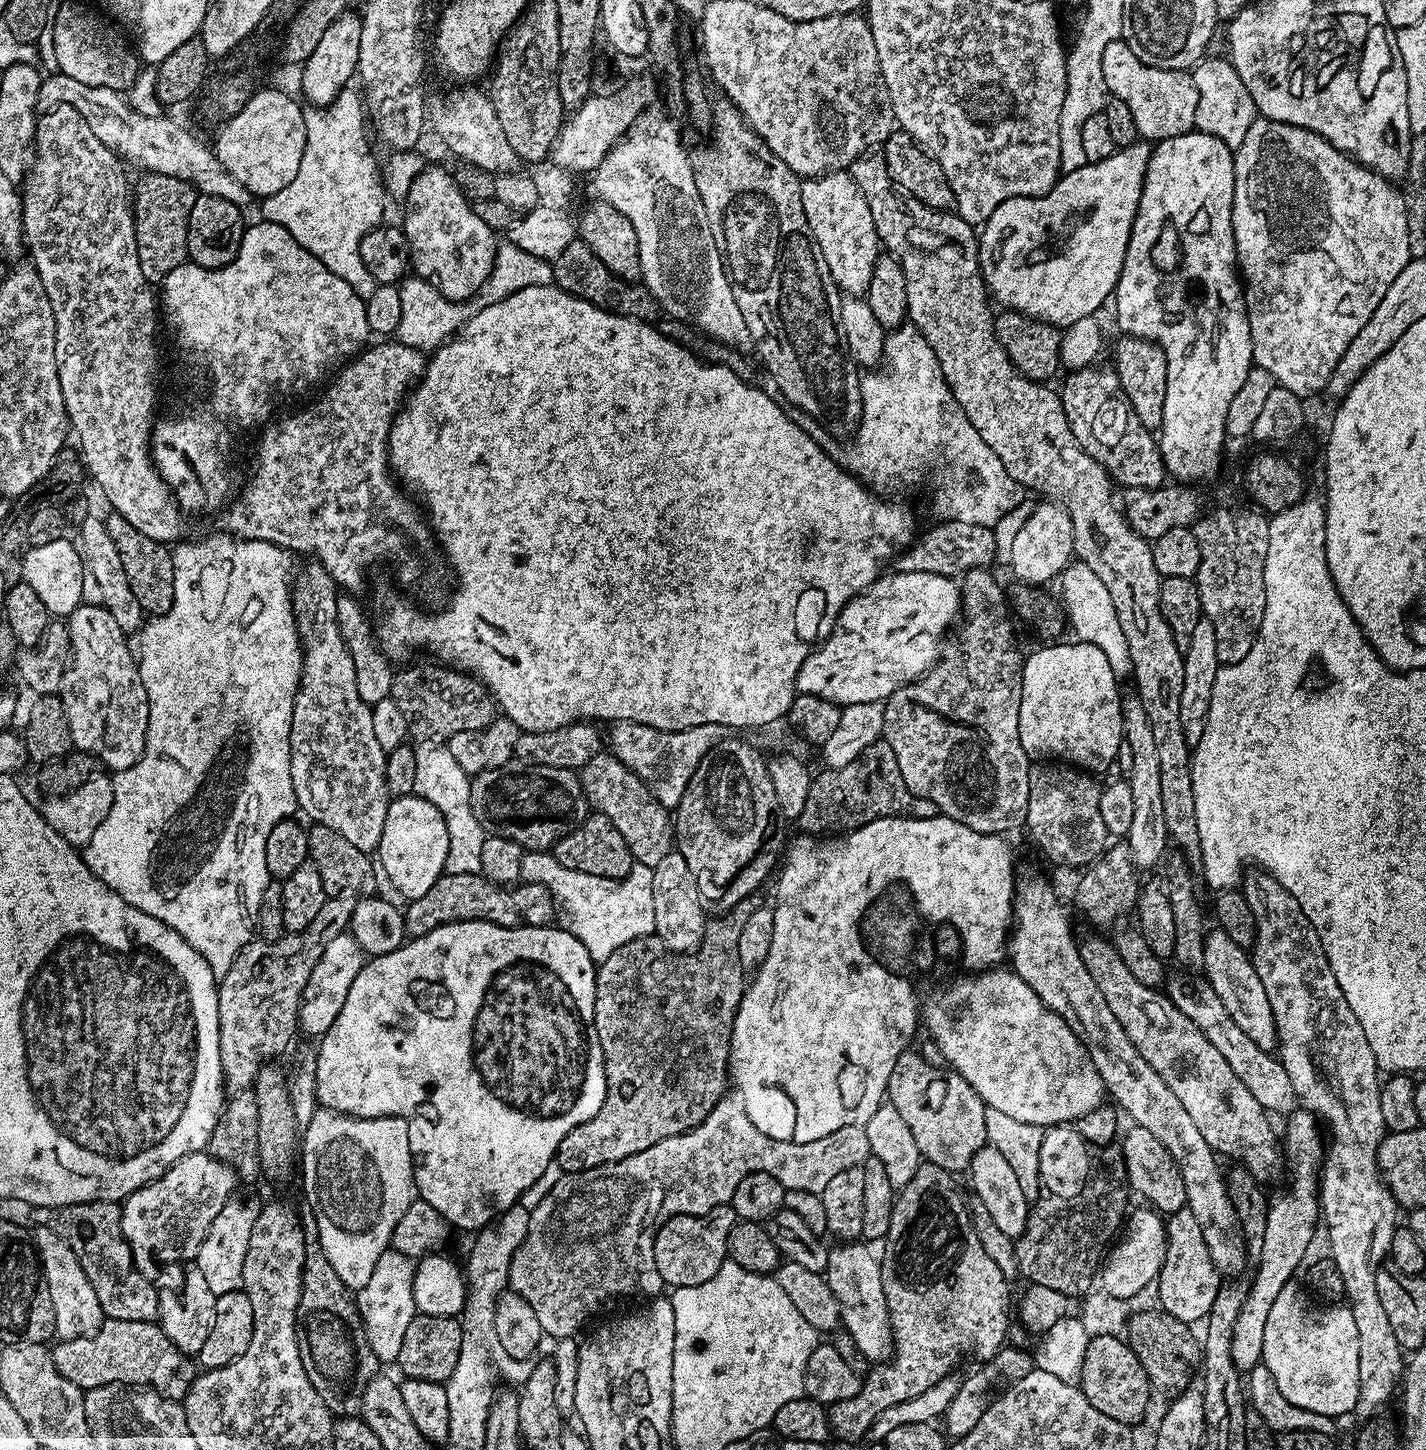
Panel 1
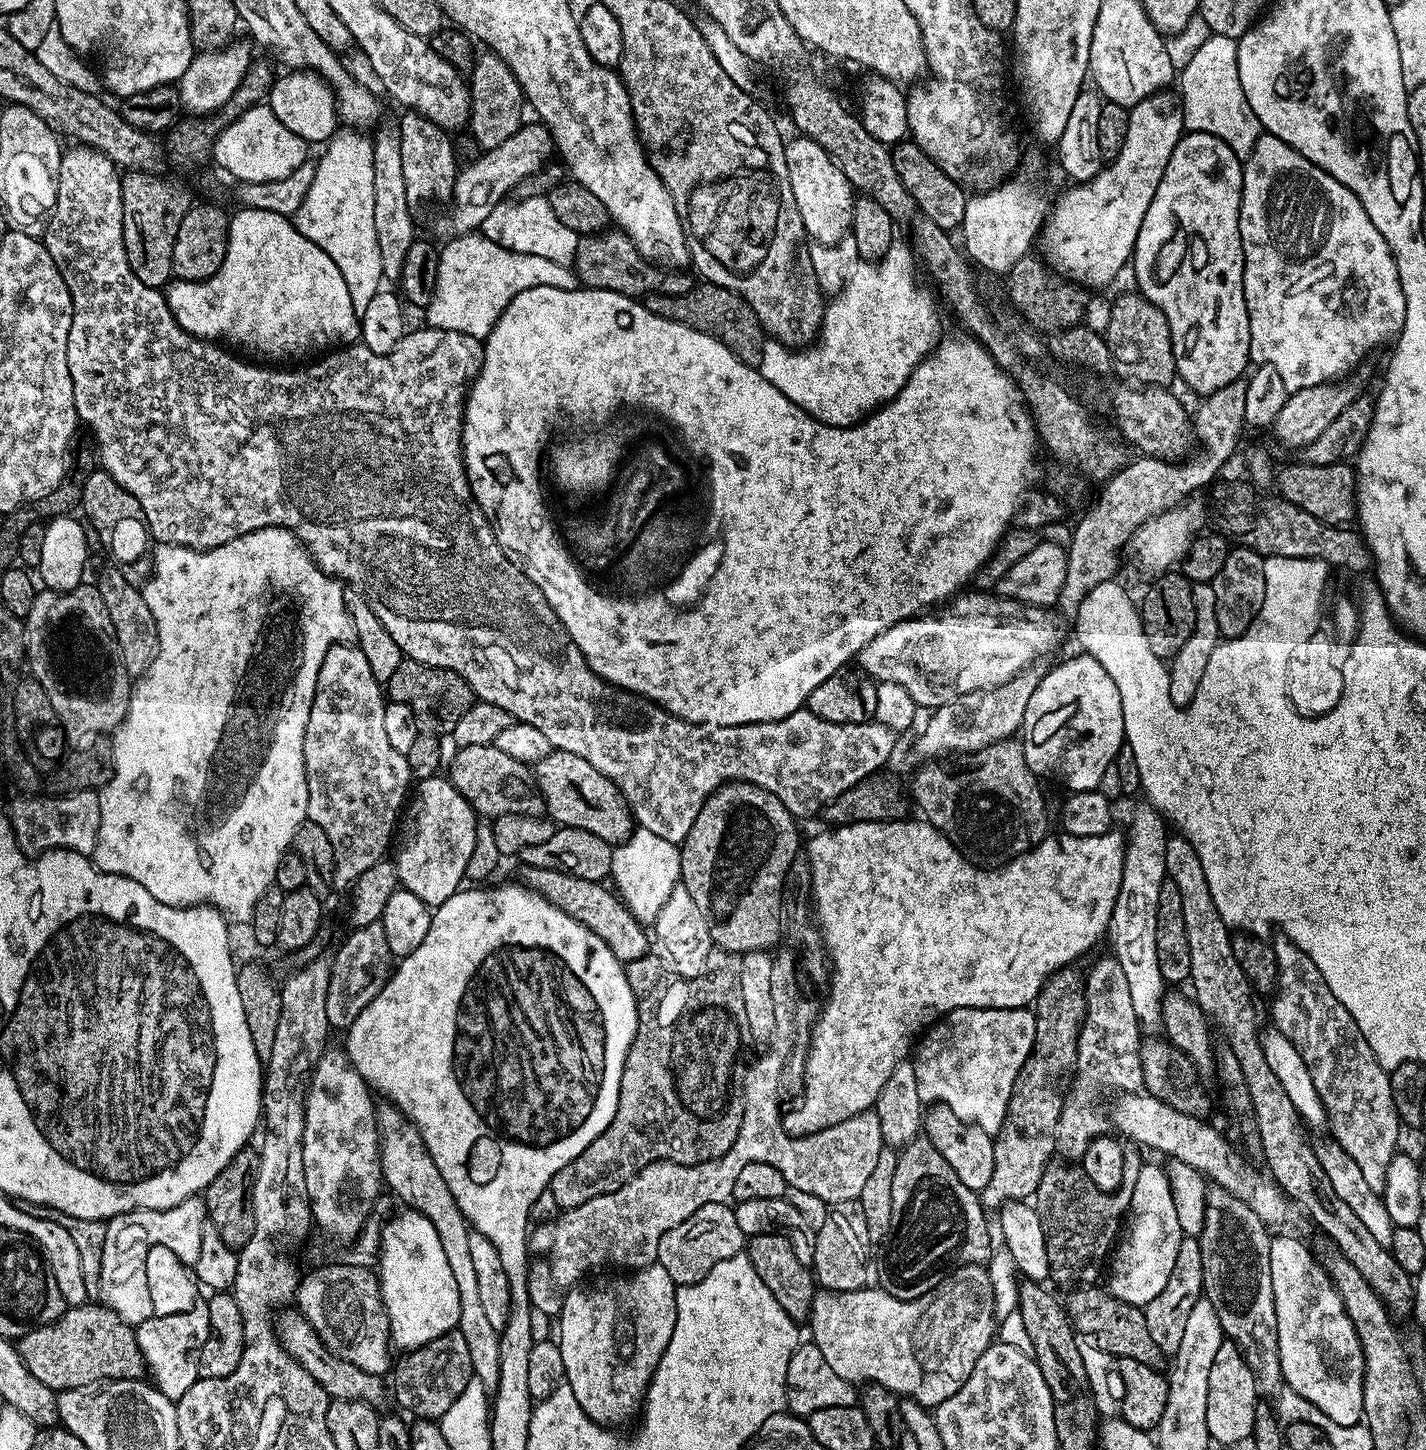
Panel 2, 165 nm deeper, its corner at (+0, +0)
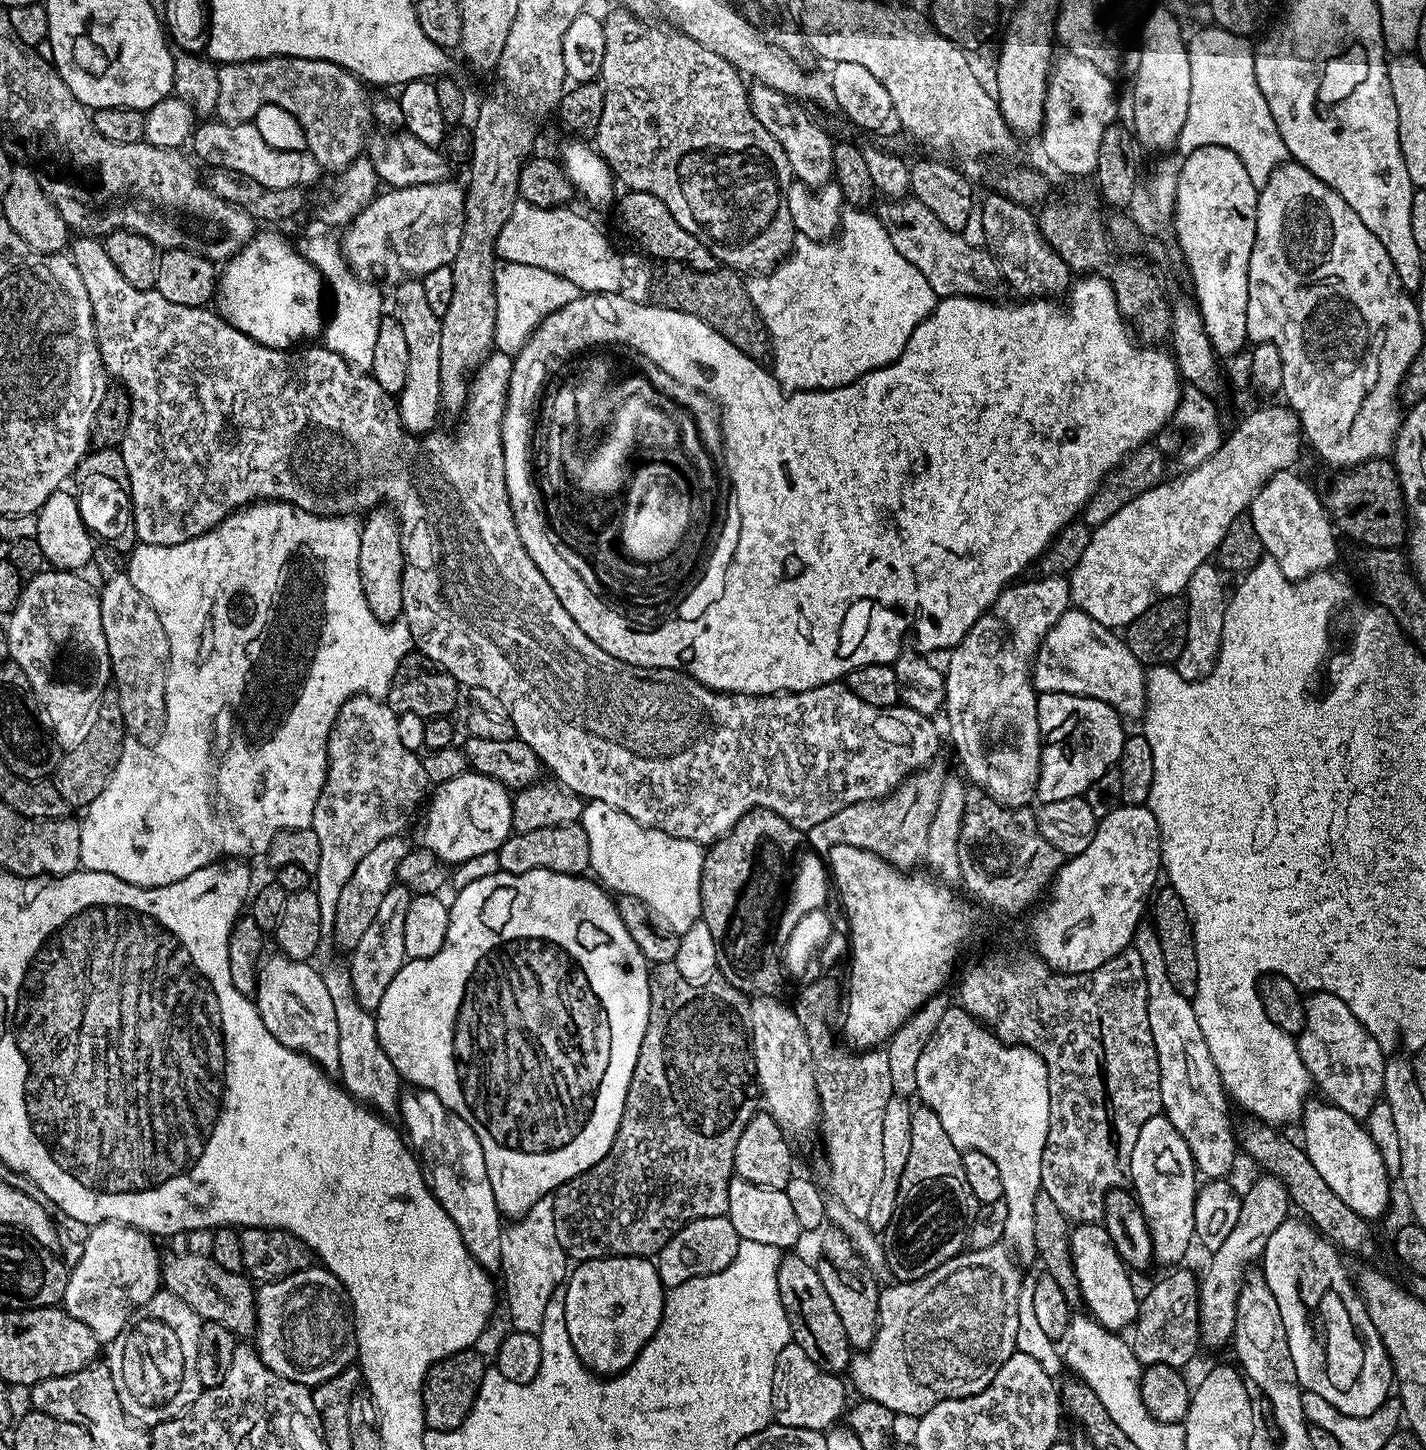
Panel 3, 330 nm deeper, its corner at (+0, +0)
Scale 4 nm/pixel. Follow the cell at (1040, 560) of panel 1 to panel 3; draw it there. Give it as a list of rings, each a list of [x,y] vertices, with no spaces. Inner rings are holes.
[[[1044,574],[1041,580],[1024,580],[1009,583],[1008,587],[1000,593],[999,598],[993,602],[988,611],[970,626],[970,630],[958,642],[955,648],[947,653],[948,668],[944,672],[945,680],[945,698],[943,702],[943,711],[948,711],[948,732],[952,735],[952,744],[956,747],[956,752],[960,755],[960,764],[964,767],[963,775],[977,788],[981,788],[991,800],[996,800],[1003,808],[1022,808],[1033,803],[1036,795],[1036,783],[1040,777],[1040,745],[1042,737],[1040,734],[1040,723],[1038,722],[1038,706],[1036,705],[1037,690],[1036,685],[1032,683],[1032,673],[1034,671],[1034,661],[1036,652],[1040,648],[1040,643],[1046,638],[1046,634],[1062,618],[1062,614],[1067,612],[1070,607],[1072,592],[1068,589],[1068,580],[1060,574]]]

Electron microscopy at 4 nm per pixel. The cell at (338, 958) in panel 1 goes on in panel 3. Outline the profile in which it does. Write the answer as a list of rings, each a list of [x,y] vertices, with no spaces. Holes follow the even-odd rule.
[[[393,886],[382,898],[382,906],[378,906],[378,915],[366,934],[362,934],[362,942],[351,949],[350,978],[354,982],[354,994],[363,1008],[375,1010],[382,1002],[382,994],[386,994],[386,986],[394,982],[394,974],[406,963],[404,955],[404,935],[406,934],[406,910],[410,910],[413,893],[403,886]]]

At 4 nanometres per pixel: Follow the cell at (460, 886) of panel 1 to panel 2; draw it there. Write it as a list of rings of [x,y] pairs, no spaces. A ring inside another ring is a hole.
[[[521,867],[519,883],[531,892],[536,892],[542,898],[546,898],[558,910],[570,914],[582,926],[594,930],[610,950],[625,965],[640,960],[650,952],[650,932],[638,918],[634,918],[631,910],[624,905],[624,901],[611,887],[605,886],[599,880],[587,880],[586,878],[574,878],[574,874],[562,874],[558,870],[546,870],[545,868]]]

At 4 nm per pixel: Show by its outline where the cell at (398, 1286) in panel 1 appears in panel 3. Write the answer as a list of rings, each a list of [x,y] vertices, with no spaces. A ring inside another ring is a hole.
[[[311,1266],[281,1280],[261,1283],[256,1294],[256,1315],[262,1362],[290,1382],[321,1384],[343,1368],[353,1367],[357,1359],[348,1293],[343,1282],[323,1266]]]

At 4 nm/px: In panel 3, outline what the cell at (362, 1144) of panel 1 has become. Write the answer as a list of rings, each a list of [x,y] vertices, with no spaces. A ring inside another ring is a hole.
[[[281,952],[265,955],[258,968],[258,986],[254,1003],[266,1030],[290,1050],[309,1056],[315,1064],[320,1065],[329,1074],[339,1073],[338,1062],[338,1018],[334,1016],[334,1002],[327,993],[326,984],[322,982],[320,971],[307,961],[292,960]]]

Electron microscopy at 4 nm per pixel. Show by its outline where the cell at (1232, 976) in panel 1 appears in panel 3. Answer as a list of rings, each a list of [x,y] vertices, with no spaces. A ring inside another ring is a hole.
[[[1331,1102],[1309,1103],[1303,1109],[1304,1140],[1302,1147],[1310,1162],[1314,1162],[1318,1174],[1326,1181],[1326,1186],[1354,1210],[1363,1220],[1376,1222],[1388,1208],[1388,1180],[1390,1173],[1370,1138],[1367,1127],[1355,1120],[1346,1110]]]

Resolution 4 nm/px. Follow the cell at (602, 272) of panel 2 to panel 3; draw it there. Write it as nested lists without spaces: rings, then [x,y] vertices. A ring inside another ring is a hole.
[[[631,190],[623,193],[620,205],[616,212],[620,215],[620,224],[636,239],[636,244],[648,256],[653,256],[656,262],[667,262],[679,260],[686,262],[694,270],[713,272],[718,267],[714,254],[710,254],[707,244],[704,241],[694,238],[694,234],[686,234],[678,222],[674,222],[674,214],[666,210],[666,202],[662,198],[654,198],[654,194],[645,192],[633,192]]]

